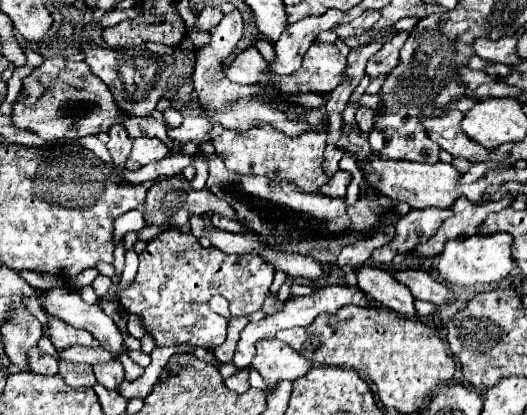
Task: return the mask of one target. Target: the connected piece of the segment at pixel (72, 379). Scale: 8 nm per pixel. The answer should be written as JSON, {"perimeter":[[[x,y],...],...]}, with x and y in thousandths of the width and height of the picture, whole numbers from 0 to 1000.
{"perimeter":[[[114,875],[114,904],[133,933],[178,933],[182,913],[175,904],[171,880],[152,880],[152,875]]]}

